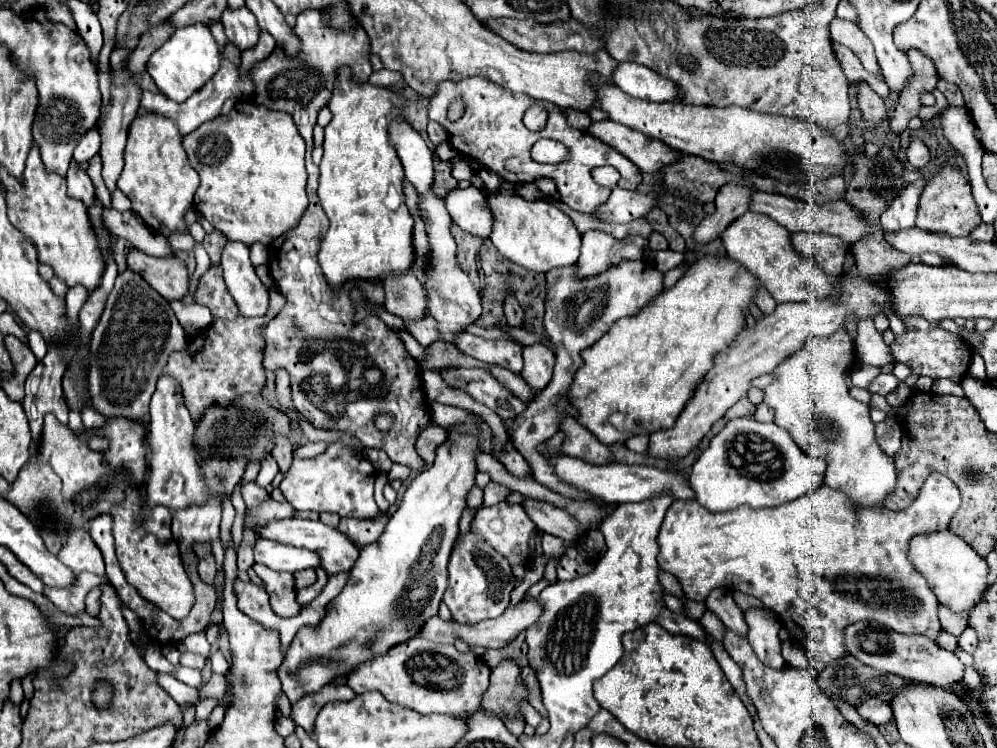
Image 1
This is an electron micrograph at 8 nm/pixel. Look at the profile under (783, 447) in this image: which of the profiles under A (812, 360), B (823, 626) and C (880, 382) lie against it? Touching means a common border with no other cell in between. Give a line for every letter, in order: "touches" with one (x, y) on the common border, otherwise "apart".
A: touches (803, 450)
B: touches (754, 508)
C: apart

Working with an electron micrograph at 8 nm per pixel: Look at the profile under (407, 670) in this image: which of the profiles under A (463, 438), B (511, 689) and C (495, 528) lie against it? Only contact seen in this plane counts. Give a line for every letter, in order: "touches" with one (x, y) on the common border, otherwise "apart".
A: touches (380, 652)
B: touches (486, 689)
C: apart

